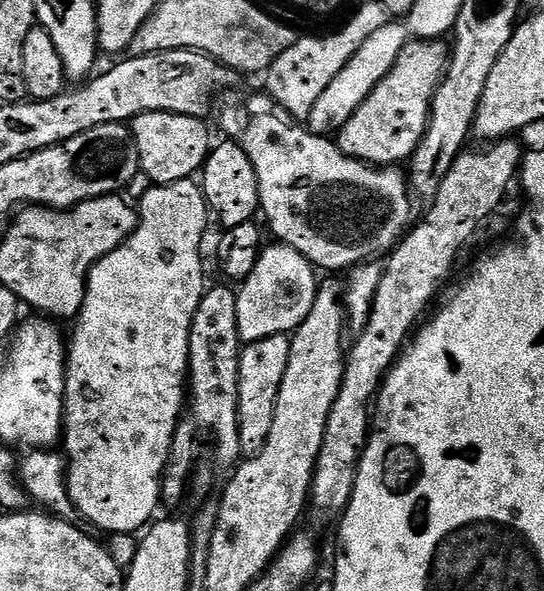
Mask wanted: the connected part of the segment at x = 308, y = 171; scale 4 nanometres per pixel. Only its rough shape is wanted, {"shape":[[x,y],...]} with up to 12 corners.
{"shape":[[273,96],[226,105],[273,237],[317,269],[383,257],[407,175],[365,164]]}

